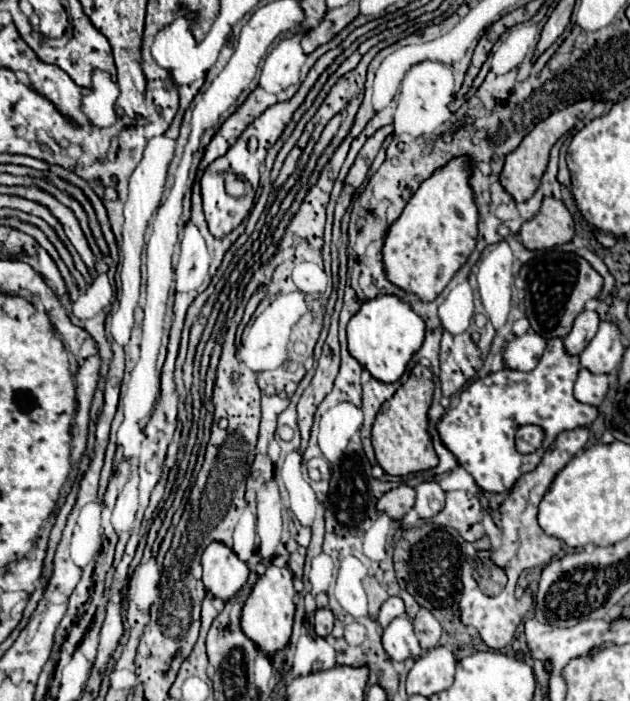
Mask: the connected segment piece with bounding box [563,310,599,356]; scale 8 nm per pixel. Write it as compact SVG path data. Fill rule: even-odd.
M581 312L577 318L575 318L575 324L573 324L573 330L565 336L563 340L563 346L567 350L567 354L575 356L575 354L581 354L583 348L591 342L591 338L595 336L597 332L597 326L599 326L599 316L597 312Z

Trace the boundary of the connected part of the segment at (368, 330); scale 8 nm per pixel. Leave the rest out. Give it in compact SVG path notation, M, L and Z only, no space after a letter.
M377 296L367 300L347 324L349 354L379 382L397 382L411 356L421 348L425 338L425 322L397 296Z

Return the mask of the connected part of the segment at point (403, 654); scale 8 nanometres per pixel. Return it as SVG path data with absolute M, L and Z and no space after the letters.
M405 616L395 618L383 632L383 648L387 656L395 662L421 656L421 646L413 632L411 620L407 620Z

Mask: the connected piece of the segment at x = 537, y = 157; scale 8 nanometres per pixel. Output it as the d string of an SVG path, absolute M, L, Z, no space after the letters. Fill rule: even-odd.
M583 100L583 102L575 102L555 114L551 114L549 118L541 120L529 134L527 138L523 138L523 142L519 144L517 150L513 150L507 158L505 158L505 166L503 166L503 172L501 172L501 186L505 188L507 194L511 194L515 198L515 202L525 202L529 200L539 182L541 182L541 176L547 168L547 160L549 160L549 150L551 146L565 134L569 132L581 118L585 118L585 114L593 108L593 102L591 100Z

